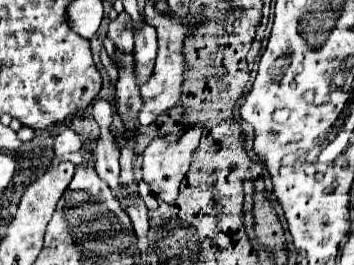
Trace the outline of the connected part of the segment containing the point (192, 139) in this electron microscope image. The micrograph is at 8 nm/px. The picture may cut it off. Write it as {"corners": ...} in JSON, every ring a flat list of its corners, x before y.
{"corners":[[201,125,189,127,175,141,171,141,169,137,155,137,143,151,143,181,149,185,151,193,157,197,159,203,173,203,177,199,179,185,191,165,191,155,199,147,201,129]]}

